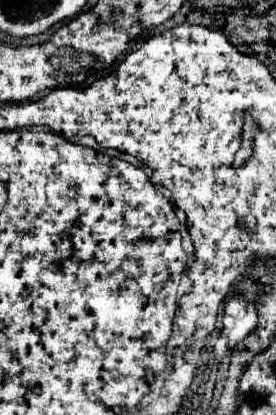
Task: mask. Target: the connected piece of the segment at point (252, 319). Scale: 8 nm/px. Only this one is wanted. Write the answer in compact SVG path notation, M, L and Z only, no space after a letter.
M234 298L226 304L222 336L228 340L228 350L232 352L246 336L256 328L256 308L244 298Z

